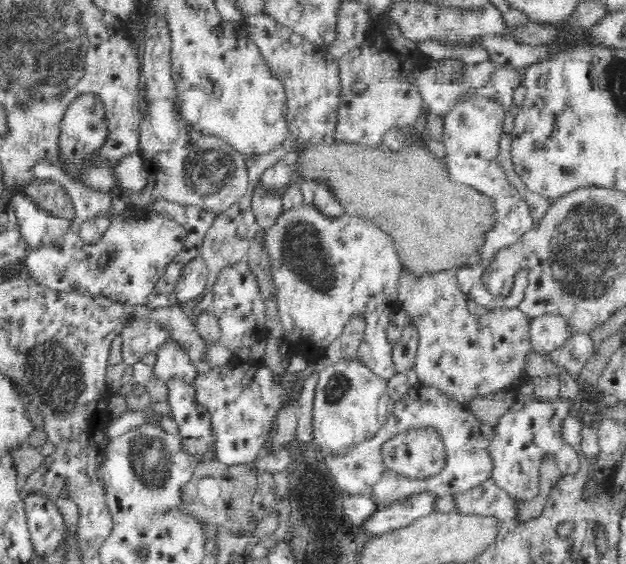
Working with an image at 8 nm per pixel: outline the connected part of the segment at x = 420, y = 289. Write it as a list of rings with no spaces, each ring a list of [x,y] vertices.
[[[454,270],[424,275],[420,280],[412,280],[412,276],[404,272],[404,284],[400,284],[398,295],[400,308],[408,313],[410,325],[418,335],[414,366],[418,382],[431,384],[462,403],[467,403],[472,396],[495,397],[497,392],[515,390],[523,385],[529,379],[526,366],[535,351],[531,335],[532,317],[524,310],[519,307],[494,307],[480,316],[480,312],[472,312],[472,308],[467,308],[468,297],[463,294]]]

